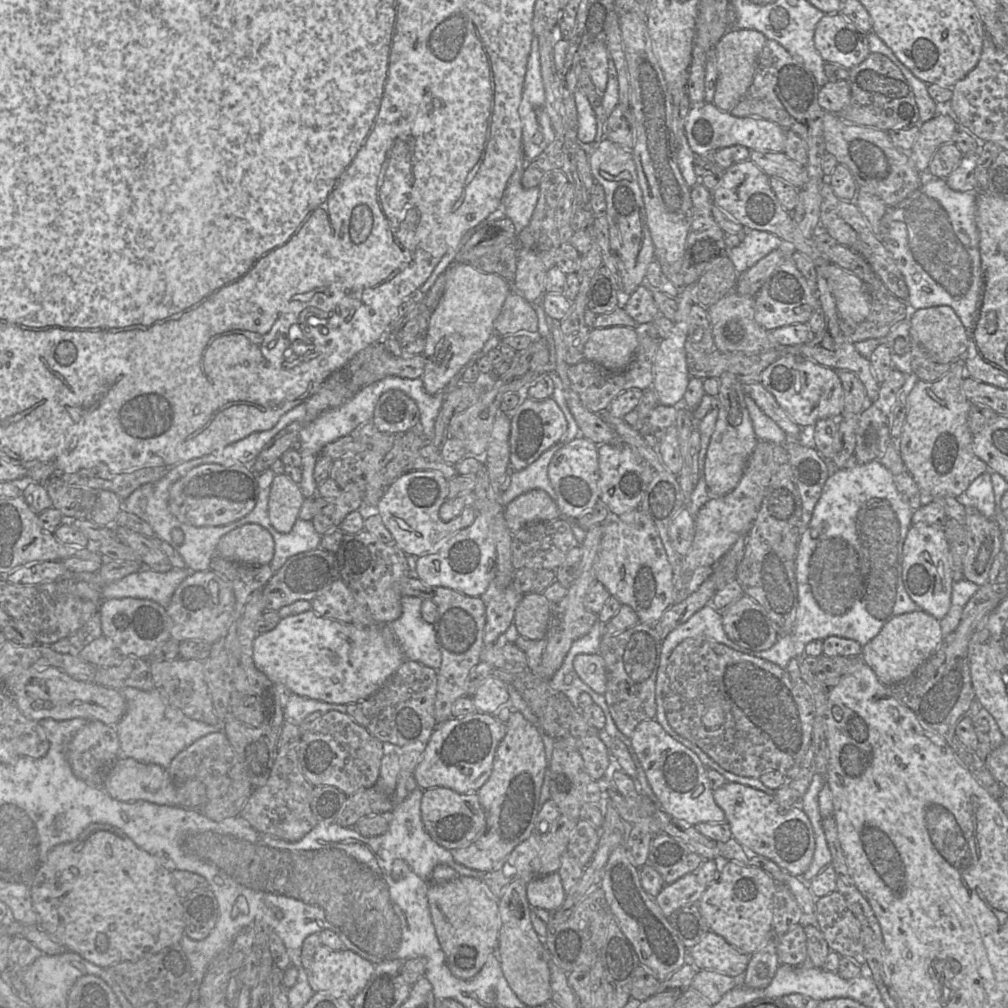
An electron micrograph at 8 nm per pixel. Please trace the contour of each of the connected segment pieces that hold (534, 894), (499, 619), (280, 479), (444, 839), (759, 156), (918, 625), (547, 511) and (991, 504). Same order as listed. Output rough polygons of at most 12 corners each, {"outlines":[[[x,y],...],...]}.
{"outlines":[[[559,873],[529,880],[526,895],[533,909],[554,912],[566,892]],[[494,580],[480,597],[486,607],[485,645],[513,624],[523,596]],[[276,475],[268,502],[272,526],[289,533],[305,499],[296,482]],[[424,790],[421,817],[448,850],[486,828],[478,794]],[[750,150],[749,160],[768,177],[796,189],[806,171],[784,153]],[[898,615],[862,647],[879,681],[910,677],[944,638],[940,620]],[[540,489],[504,507],[512,534],[560,518],[557,503]],[[990,474],[957,497],[994,519],[998,511]]]}

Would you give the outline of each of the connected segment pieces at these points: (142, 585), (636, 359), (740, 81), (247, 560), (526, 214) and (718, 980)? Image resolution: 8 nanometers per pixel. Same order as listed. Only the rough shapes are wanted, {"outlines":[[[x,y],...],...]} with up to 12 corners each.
{"outlines":[[[148,567],[106,585],[103,599],[153,600],[166,608],[187,568]],[[640,324],[638,345],[625,370],[586,359],[570,365],[572,389],[600,415],[630,389],[652,388],[662,339]],[[731,28],[714,48],[718,78],[712,103],[741,101],[767,38]],[[258,524],[231,530],[216,547],[221,557],[269,564],[272,535]],[[521,170],[510,177],[501,208],[518,232],[529,224],[538,187],[524,188]],[[697,970],[690,988],[716,1004],[739,980]]]}

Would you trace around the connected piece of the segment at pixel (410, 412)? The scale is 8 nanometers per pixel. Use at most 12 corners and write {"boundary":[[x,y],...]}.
{"boundary":[[388,390],[377,403],[375,427],[402,434],[419,423],[416,402]]}

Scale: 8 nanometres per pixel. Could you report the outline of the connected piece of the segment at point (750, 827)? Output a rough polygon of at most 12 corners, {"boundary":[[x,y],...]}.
{"boundary":[[726,782],[713,791],[732,838],[795,877],[815,836],[798,806]]}

